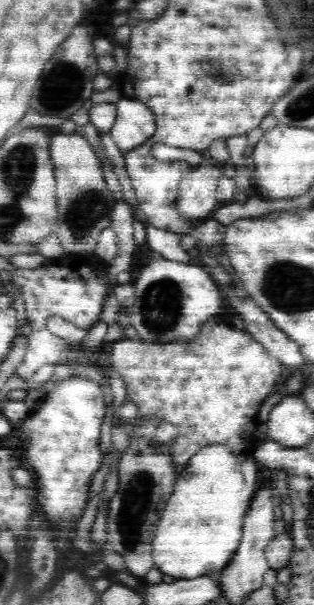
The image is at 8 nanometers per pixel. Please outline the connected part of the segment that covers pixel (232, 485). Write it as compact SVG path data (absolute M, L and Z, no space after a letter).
M225 444L198 450L180 470L159 519L151 544L153 566L179 579L204 574L218 578L241 542L243 519L257 491L257 472L254 458L235 454Z

